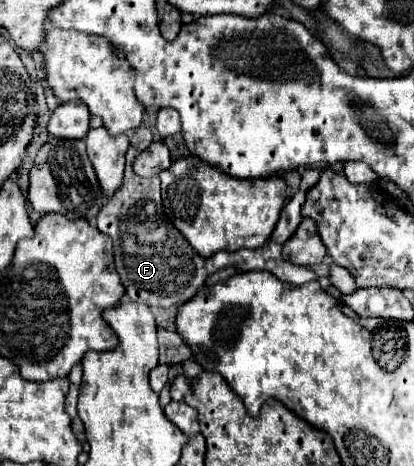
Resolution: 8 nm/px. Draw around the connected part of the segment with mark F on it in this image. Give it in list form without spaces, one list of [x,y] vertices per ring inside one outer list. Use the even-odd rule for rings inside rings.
[[[141,126],[131,134],[125,178],[123,184],[115,190],[115,194],[107,200],[103,210],[97,216],[97,228],[113,240],[115,266],[127,290],[127,298],[135,302],[145,302],[149,306],[171,308],[185,304],[185,300],[193,298],[197,290],[205,284],[205,278],[215,270],[235,264],[239,270],[267,270],[277,278],[283,278],[293,284],[305,284],[317,280],[319,276],[309,268],[297,268],[281,260],[281,252],[219,252],[213,258],[199,256],[187,240],[183,240],[181,232],[171,224],[171,220],[163,212],[159,178],[139,178],[133,172],[133,160],[139,152],[143,152],[153,140],[149,128]],[[133,230],[133,232],[131,232]]]

